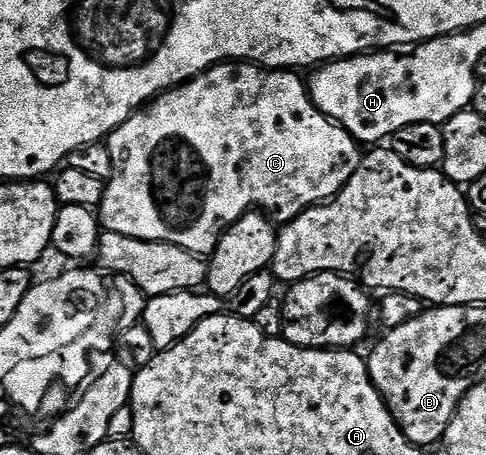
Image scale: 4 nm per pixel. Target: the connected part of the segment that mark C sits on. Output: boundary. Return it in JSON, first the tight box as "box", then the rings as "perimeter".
{"box":[97,61,361,257],"perimeter":[[[232,61],[218,63],[208,71],[201,72],[196,79],[182,83],[179,87],[155,96],[145,107],[133,112],[116,131],[107,136],[105,142],[109,149],[109,157],[113,157],[113,169],[110,179],[106,180],[105,197],[99,202],[97,214],[103,231],[121,233],[125,237],[133,237],[141,241],[154,243],[172,243],[189,253],[200,257],[210,256],[221,237],[252,209],[266,213],[276,224],[286,225],[296,219],[302,211],[326,203],[335,198],[339,190],[353,177],[361,162],[361,147],[356,139],[340,125],[335,123],[321,109],[317,109],[307,90],[307,84],[298,79],[294,70],[276,71],[253,63]]]}

